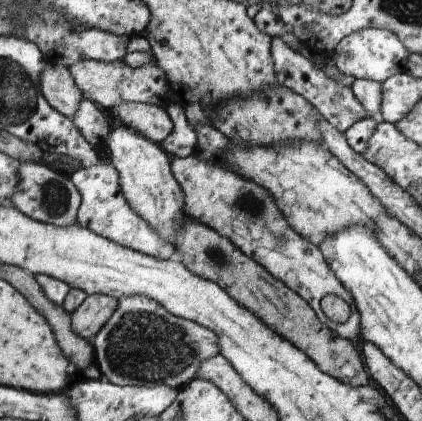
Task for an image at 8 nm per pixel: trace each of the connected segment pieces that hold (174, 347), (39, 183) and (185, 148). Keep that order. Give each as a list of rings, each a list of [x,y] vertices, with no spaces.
[[[126,296],[118,299],[118,308],[113,317],[92,340],[97,368],[114,385],[125,386],[170,386],[180,390],[196,379],[196,372],[208,358],[220,353],[218,338],[214,331],[184,318],[170,314],[166,307],[146,296]]]
[[[20,162],[21,181],[12,194],[11,204],[33,220],[54,224],[55,226],[74,226],[81,207],[81,192],[68,175],[60,174],[36,162]]]
[[[171,101],[166,110],[174,122],[173,133],[164,142],[162,148],[172,154],[172,157],[187,158],[195,154],[198,144],[197,135],[186,119],[184,108],[177,102]]]

